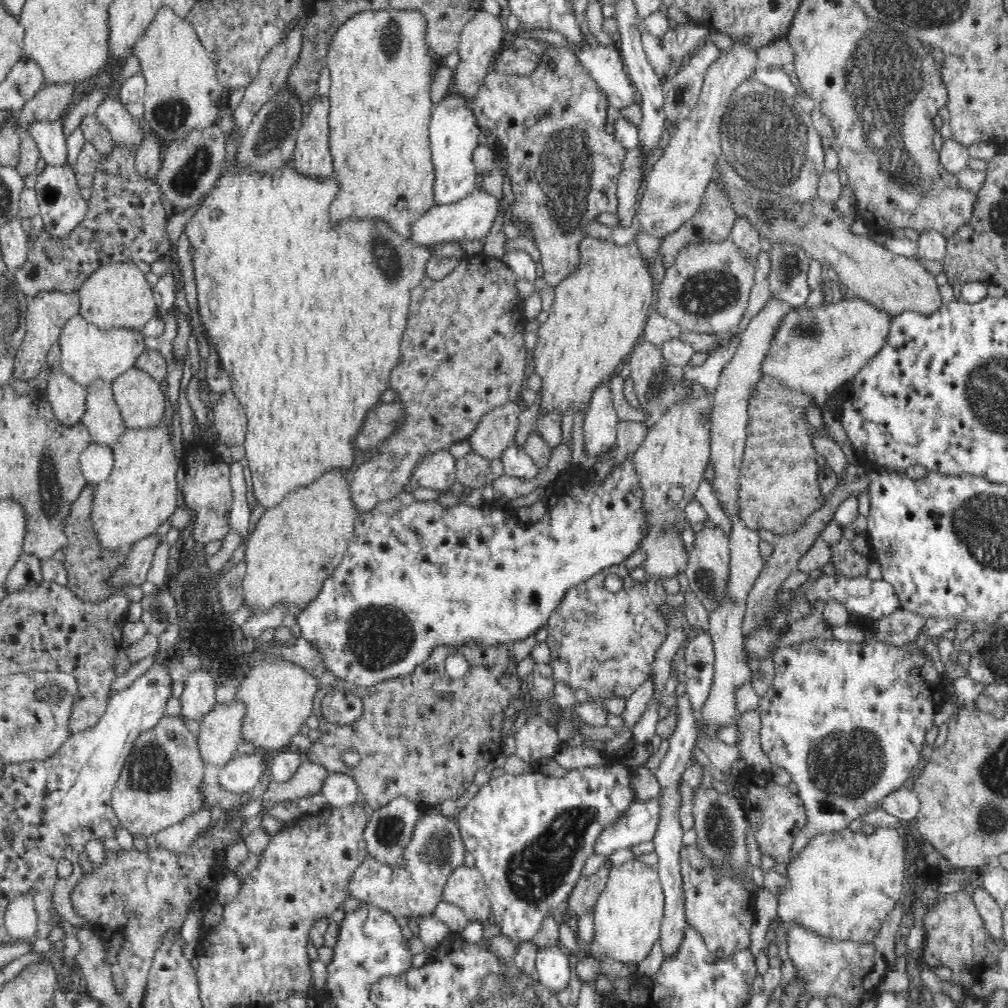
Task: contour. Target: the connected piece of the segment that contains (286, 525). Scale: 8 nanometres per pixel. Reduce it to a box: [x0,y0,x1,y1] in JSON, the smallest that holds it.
[243,472,358,618]

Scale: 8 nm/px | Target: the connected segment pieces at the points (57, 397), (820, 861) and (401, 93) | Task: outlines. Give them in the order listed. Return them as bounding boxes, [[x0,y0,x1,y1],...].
[[46,366,87,427],[778,826,905,944],[327,7,434,239]]

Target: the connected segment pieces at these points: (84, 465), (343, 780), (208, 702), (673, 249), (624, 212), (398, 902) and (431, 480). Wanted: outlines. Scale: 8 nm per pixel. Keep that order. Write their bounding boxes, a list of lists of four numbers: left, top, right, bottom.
[[80,443,113,485],[321,773,361,808],[181,670,217,723],[659,178,736,268],[617,147,644,227],[350,812,465,918],[409,450,456,491]]

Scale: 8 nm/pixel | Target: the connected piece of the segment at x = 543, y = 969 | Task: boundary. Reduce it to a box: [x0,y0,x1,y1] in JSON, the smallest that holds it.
[537,947,574,995]

